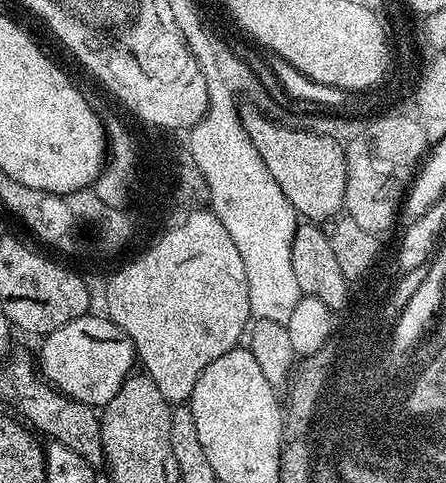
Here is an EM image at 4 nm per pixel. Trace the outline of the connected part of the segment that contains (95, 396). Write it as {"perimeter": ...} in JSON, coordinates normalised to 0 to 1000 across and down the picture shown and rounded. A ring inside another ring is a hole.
{"perimeter":[[[195,648],[96,694],[92,708],[85,766],[99,789],[152,824],[209,845],[256,828],[265,803],[300,766],[305,723],[244,656]]]}

